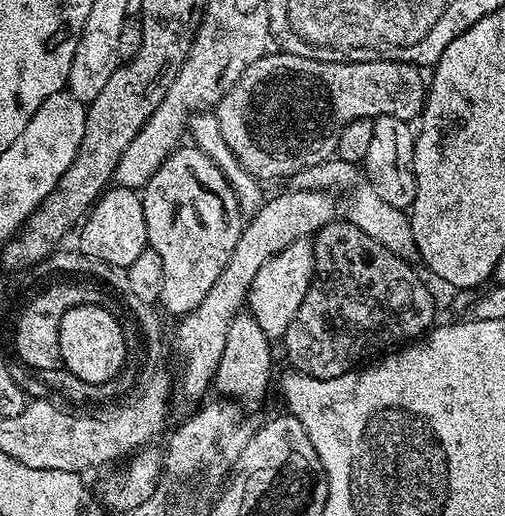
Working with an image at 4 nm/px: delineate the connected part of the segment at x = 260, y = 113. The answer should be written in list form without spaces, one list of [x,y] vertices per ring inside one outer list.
[[[276,50],[274,53],[268,53],[265,57],[253,61],[253,65],[249,65],[249,69],[245,69],[245,73],[241,73],[241,77],[233,85],[233,89],[229,89],[221,97],[221,101],[217,104],[217,114],[221,125],[221,137],[225,137],[225,145],[229,145],[229,149],[233,149],[237,161],[241,161],[241,165],[254,179],[266,181],[266,179],[284,178],[283,180],[286,180],[288,177],[296,175],[301,169],[309,169],[313,165],[324,163],[327,159],[332,158],[338,149],[338,138],[341,137],[342,130],[351,121],[355,121],[357,118],[376,120],[380,115],[415,121],[422,116],[423,105],[426,102],[427,87],[425,86],[425,75],[414,63],[402,63],[401,61],[330,63],[329,61],[317,61],[309,57],[297,57],[288,51]]]

